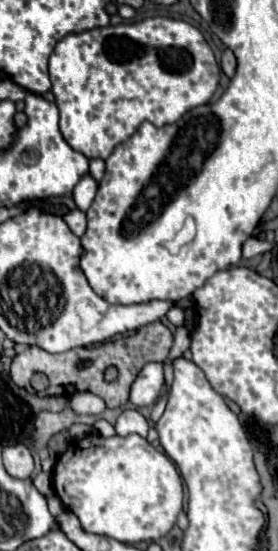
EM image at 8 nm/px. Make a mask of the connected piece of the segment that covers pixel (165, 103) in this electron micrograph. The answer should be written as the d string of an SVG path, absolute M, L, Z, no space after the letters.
M164 16L68 34L56 44L50 56L50 80L60 110L60 132L74 150L90 160L106 160L114 146L132 136L132 132L146 120L156 126L174 124L184 112L206 104L218 88L218 78L218 62L200 30L188 22Z

